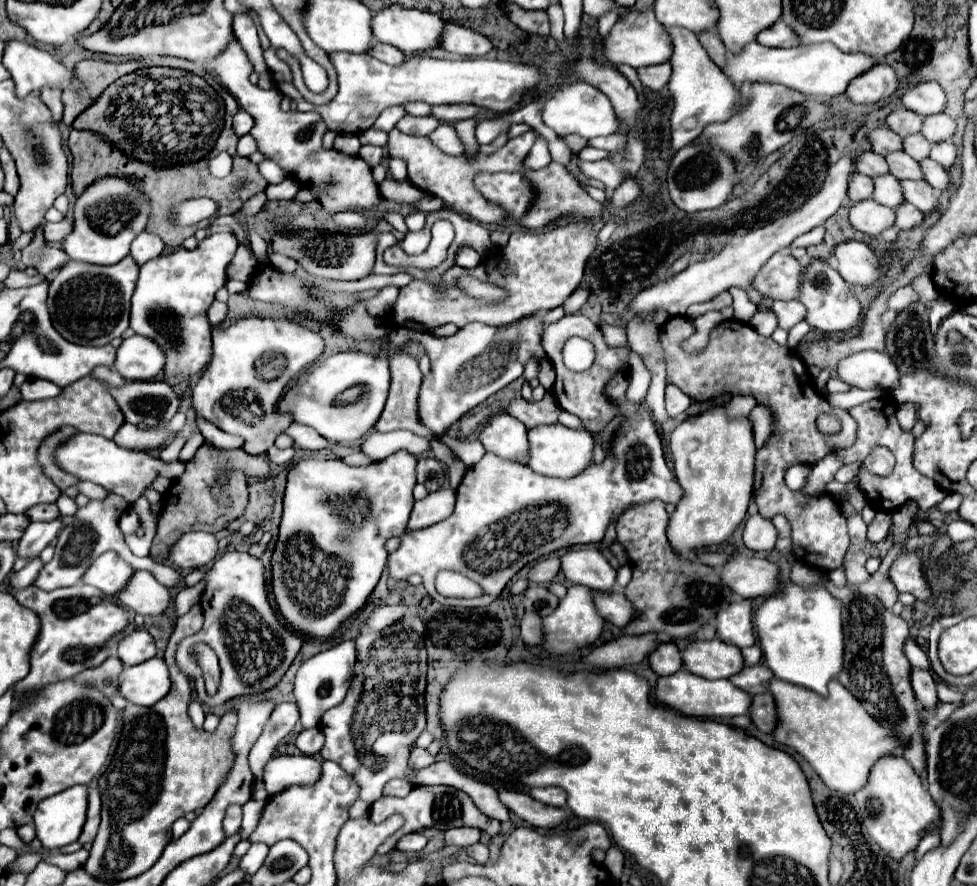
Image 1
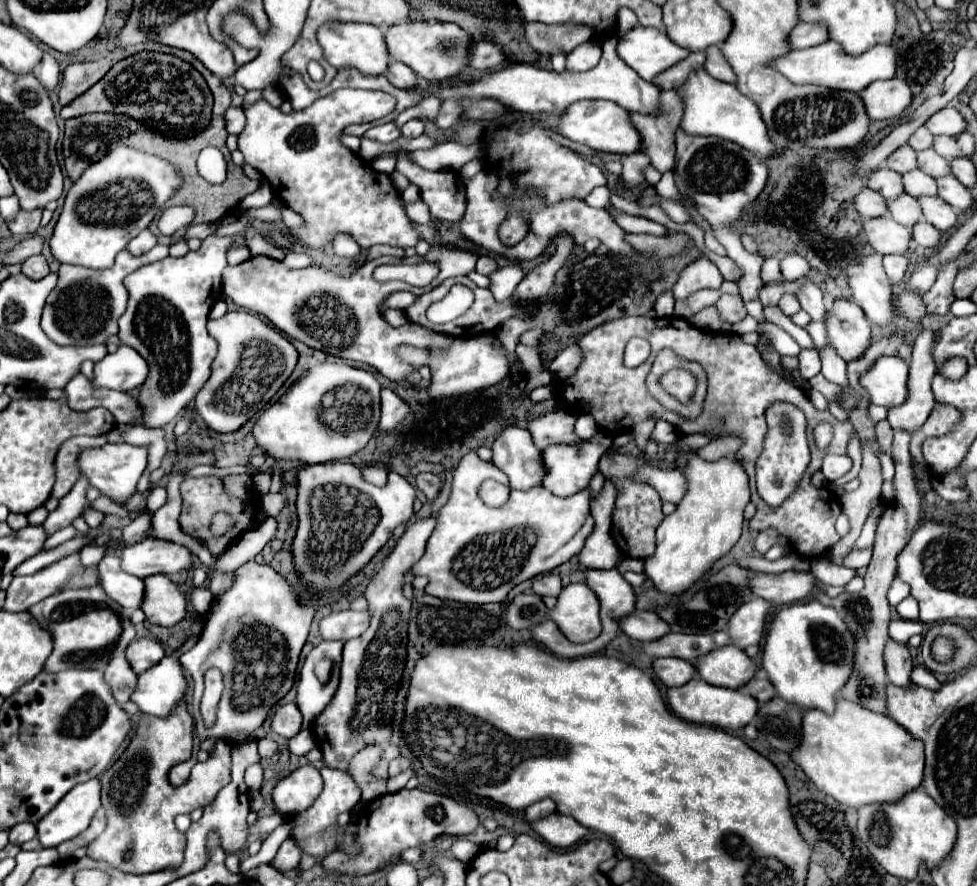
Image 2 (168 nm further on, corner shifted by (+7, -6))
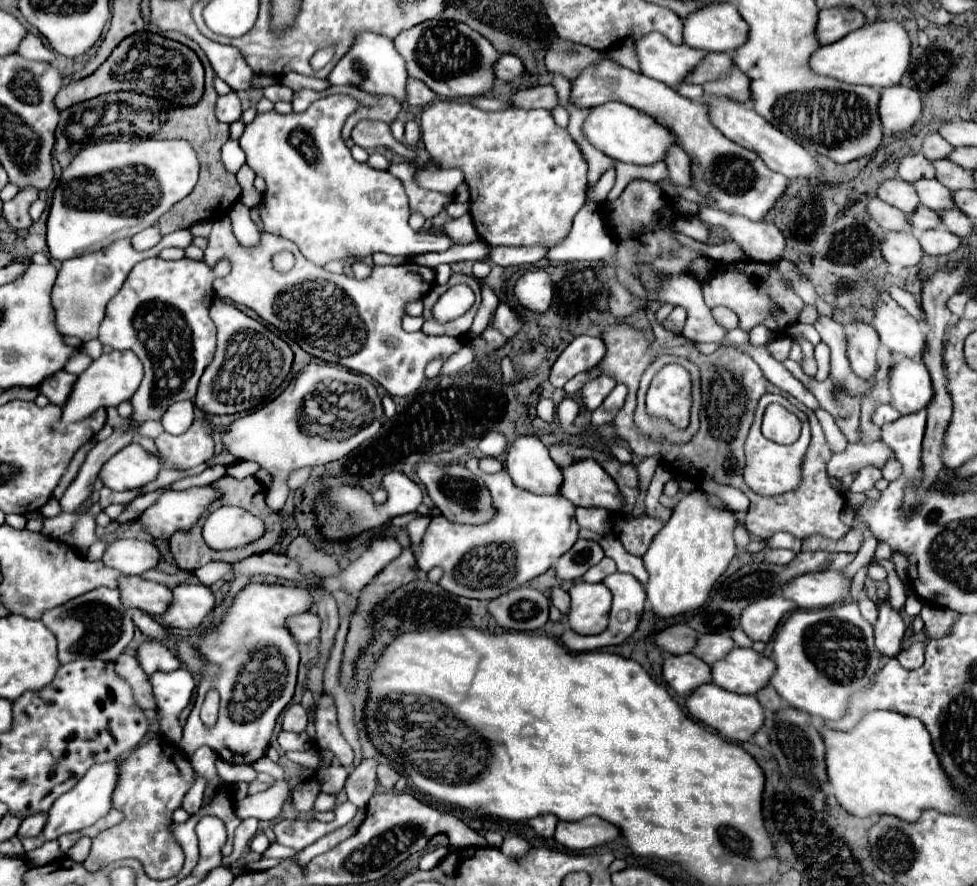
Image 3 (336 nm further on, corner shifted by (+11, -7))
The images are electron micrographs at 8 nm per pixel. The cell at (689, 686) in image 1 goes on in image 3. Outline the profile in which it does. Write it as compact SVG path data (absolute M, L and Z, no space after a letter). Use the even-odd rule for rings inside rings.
M713 683L697 687L693 695L687 697L687 709L695 719L715 729L717 733L721 733L725 741L731 741L731 743L745 743L753 739L753 735L763 727L763 721L765 721L765 709L753 695L729 693Z

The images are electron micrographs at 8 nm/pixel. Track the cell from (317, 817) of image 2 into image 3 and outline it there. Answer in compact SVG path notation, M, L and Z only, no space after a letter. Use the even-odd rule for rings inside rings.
M331 765L317 773L317 781L321 785L321 791L325 793L339 793L347 777L349 777L349 771L343 765Z

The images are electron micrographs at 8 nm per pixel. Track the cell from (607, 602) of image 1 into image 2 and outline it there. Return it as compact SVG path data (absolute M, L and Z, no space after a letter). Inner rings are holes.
M633 610L631 614L623 616L619 624L623 634L639 642L651 642L653 638L661 638L661 634L669 632L669 626L665 626L665 622L649 610Z

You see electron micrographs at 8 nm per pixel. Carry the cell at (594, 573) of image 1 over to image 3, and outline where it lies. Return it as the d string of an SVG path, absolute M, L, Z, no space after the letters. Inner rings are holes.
M613 573L609 575L605 581L603 581L609 591L613 593L613 607L611 607L611 615L609 615L609 627L599 633L599 635L593 635L589 639L571 639L571 633L563 633L561 635L561 641L563 645L569 649L569 651L595 651L595 649L603 649L603 647L609 647L609 645L621 645L627 637L631 637L639 625L639 619L641 619L641 613L643 613L643 603L645 603L645 591L643 591L643 585L629 573Z

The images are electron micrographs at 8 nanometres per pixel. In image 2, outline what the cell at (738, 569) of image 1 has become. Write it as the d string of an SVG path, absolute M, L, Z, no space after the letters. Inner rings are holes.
M757 572L749 576L749 590L757 598L765 598L773 604L791 604L811 596L815 588L815 578L809 572L781 572L765 574Z

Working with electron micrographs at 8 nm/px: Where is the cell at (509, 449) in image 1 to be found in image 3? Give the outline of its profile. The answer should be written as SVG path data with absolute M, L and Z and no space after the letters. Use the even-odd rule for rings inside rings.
M519 437L517 441L513 441L509 445L509 451L507 451L505 469L509 471L513 483L521 489L527 489L527 491L537 493L537 495L559 495L559 489L563 483L561 469L551 459L549 449L537 437Z

